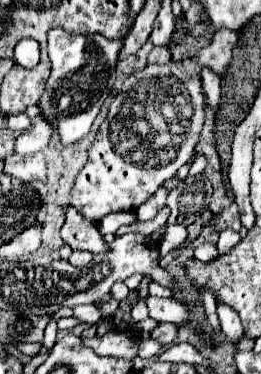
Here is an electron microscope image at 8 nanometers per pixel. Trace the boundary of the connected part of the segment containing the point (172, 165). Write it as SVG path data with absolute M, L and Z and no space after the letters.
M220 27L212 35L210 45L184 55L182 61L148 65L124 81L122 91L112 101L108 117L94 137L88 163L78 173L71 190L70 203L78 213L98 223L110 213L134 211L188 163L204 123L200 69L208 65L218 75L224 75L236 41L236 31Z

